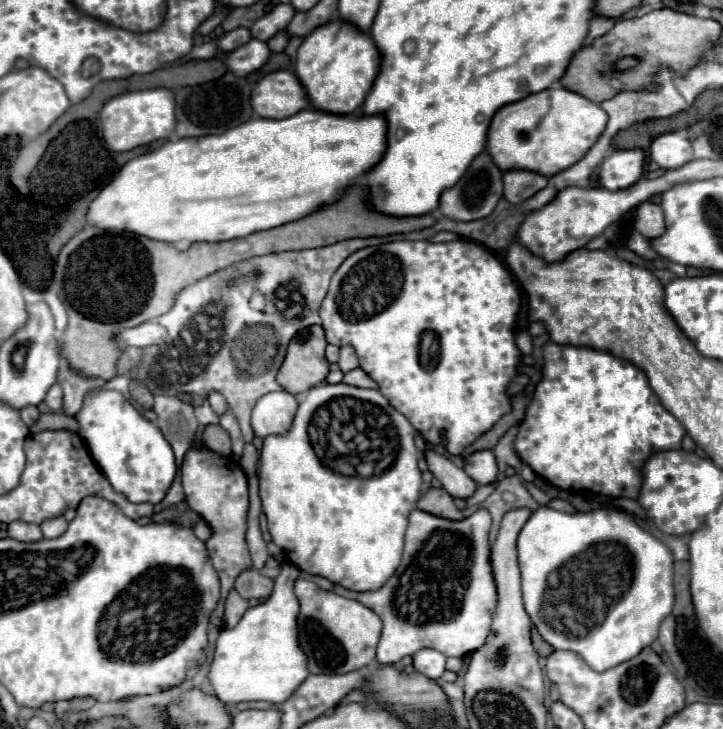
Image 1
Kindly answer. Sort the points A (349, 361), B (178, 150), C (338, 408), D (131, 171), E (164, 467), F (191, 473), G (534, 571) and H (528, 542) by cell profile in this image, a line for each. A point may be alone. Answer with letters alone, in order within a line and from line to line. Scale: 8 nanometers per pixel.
A
B D
C
E
F
G H

